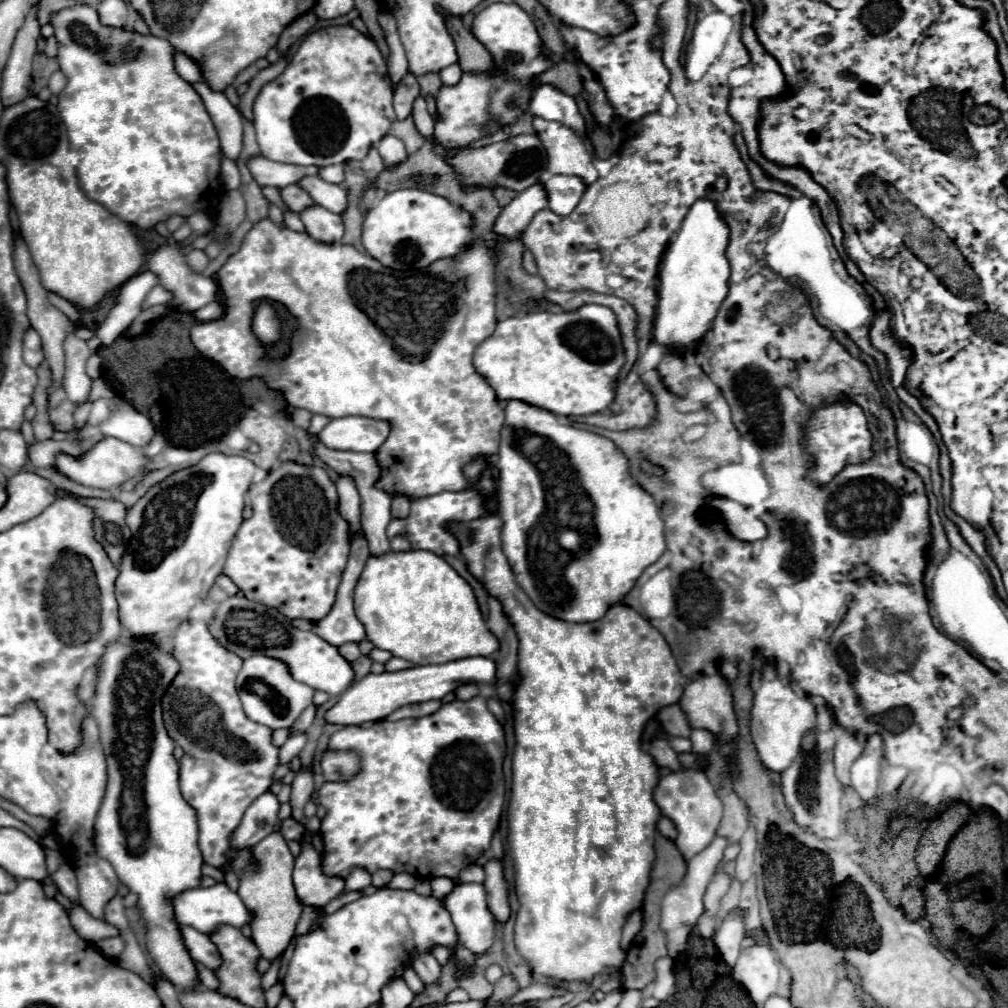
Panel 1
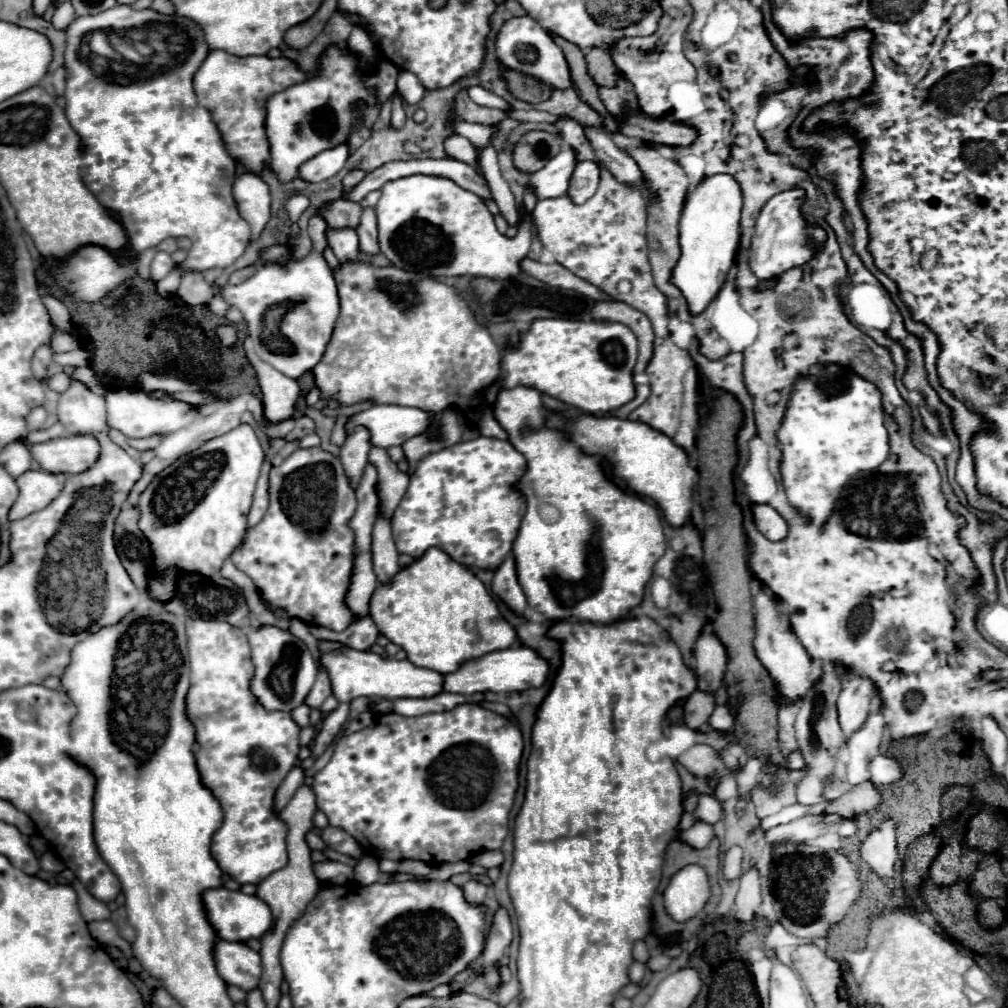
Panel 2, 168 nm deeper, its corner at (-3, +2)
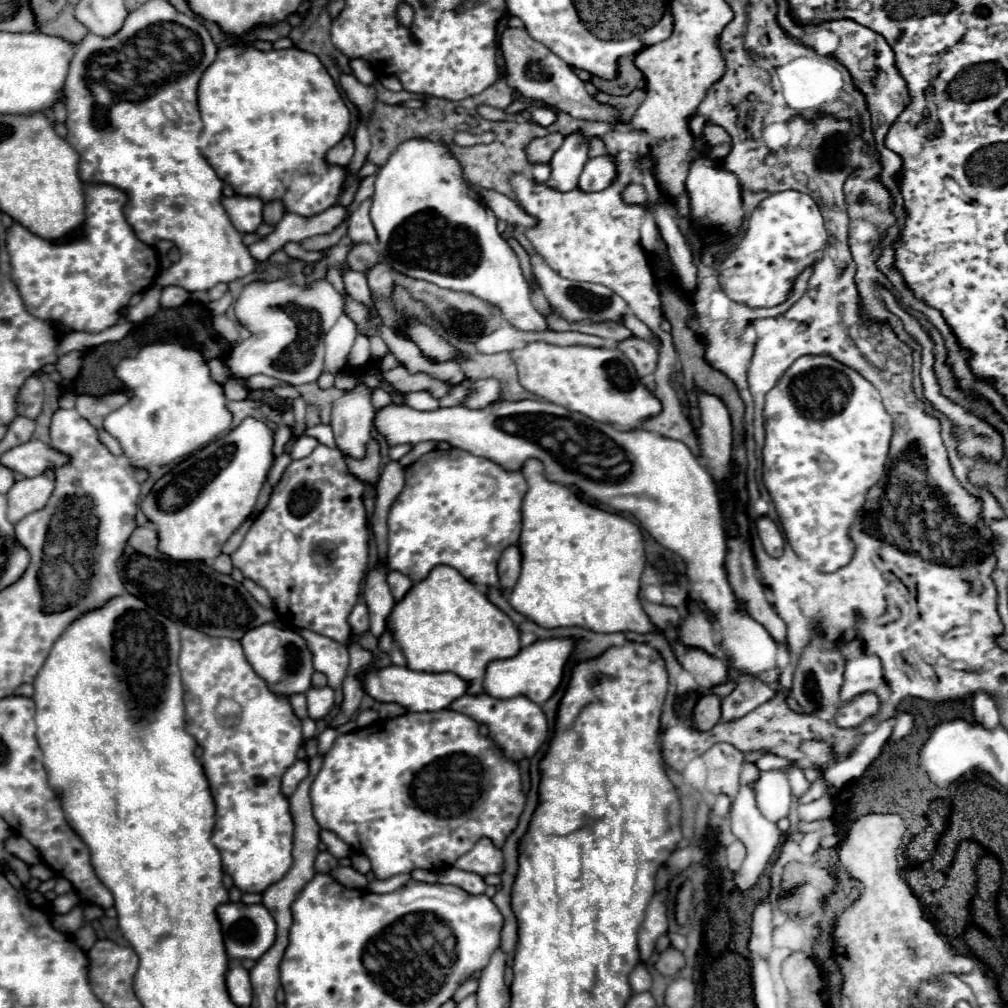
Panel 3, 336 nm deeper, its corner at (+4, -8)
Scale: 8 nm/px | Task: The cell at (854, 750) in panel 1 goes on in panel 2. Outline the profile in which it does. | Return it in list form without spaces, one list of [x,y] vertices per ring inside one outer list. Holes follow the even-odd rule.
[[[844,670],[844,686],[838,698],[838,714],[840,726],[846,736],[850,736],[858,726],[862,726],[876,696],[878,690],[870,678]]]

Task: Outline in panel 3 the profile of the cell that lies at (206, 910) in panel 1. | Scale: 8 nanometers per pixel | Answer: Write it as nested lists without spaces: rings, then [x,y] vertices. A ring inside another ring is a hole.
[[[227,902],[227,904],[221,904],[217,908],[217,916],[219,916],[221,928],[223,928],[225,950],[227,950],[229,958],[257,960],[275,942],[275,920],[273,920],[273,916],[267,912],[267,908],[263,904],[247,906],[243,902],[237,902],[237,904]]]

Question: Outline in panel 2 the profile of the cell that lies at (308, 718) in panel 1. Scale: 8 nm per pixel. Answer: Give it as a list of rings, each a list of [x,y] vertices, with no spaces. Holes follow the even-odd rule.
[[[320,670],[318,676],[316,676],[316,682],[314,682],[312,690],[310,690],[310,694],[306,696],[306,704],[308,704],[310,708],[320,708],[322,702],[324,702],[328,696],[332,696],[332,684],[330,684],[328,674],[326,674],[324,670]]]

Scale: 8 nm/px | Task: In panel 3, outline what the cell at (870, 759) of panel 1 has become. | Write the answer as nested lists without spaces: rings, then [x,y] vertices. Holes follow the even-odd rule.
[[[867,692],[857,696],[853,702],[843,702],[837,708],[835,722],[839,728],[857,728],[863,722],[875,718],[879,712],[879,700],[875,694]]]

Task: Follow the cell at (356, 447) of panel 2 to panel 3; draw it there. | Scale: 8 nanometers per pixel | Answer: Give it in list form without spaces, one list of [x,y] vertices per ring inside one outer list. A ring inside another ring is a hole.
[[[355,386],[335,402],[331,412],[331,428],[343,456],[365,456],[371,440],[373,416],[375,410],[371,406],[371,388],[367,386]]]

